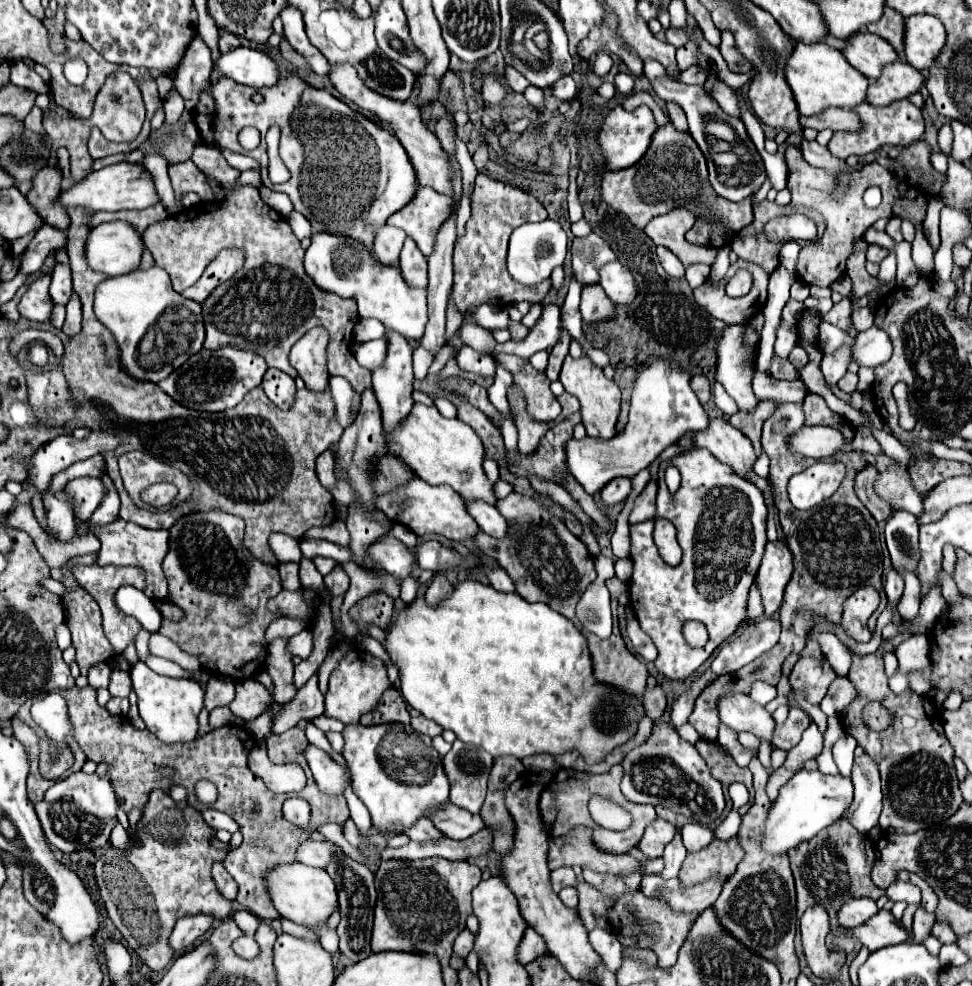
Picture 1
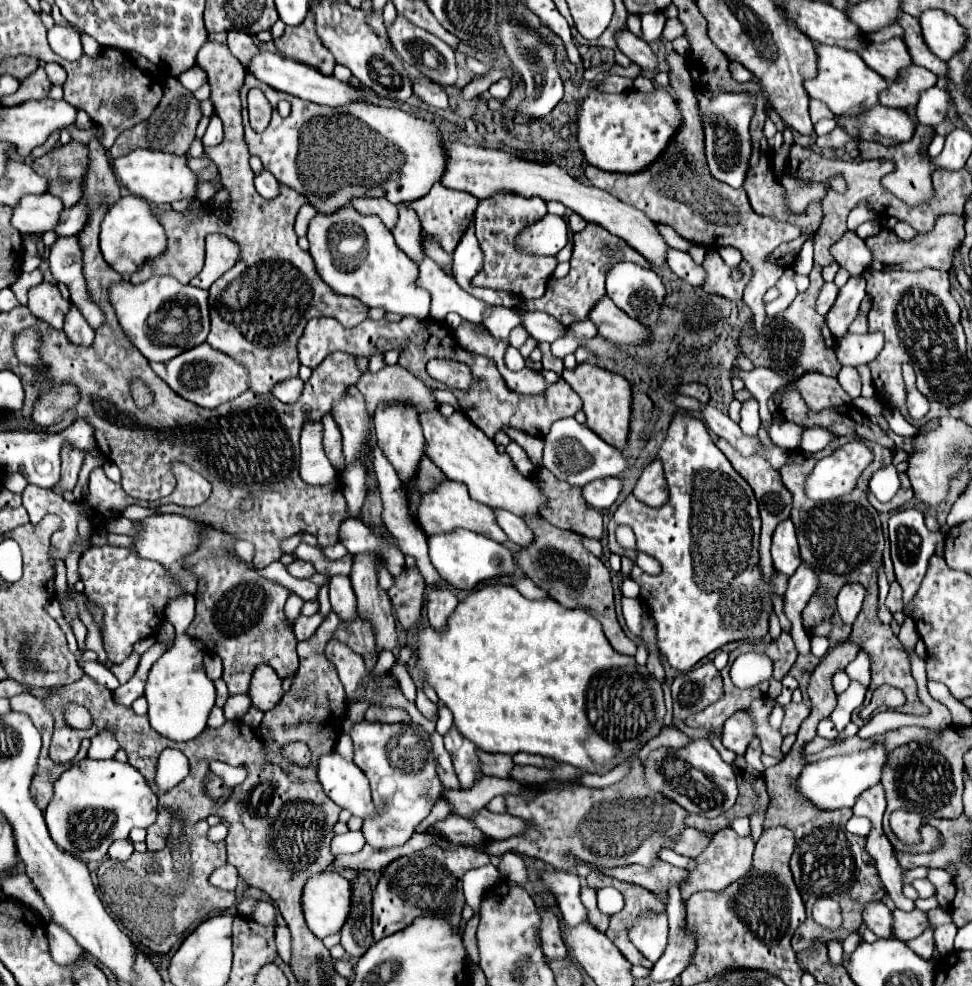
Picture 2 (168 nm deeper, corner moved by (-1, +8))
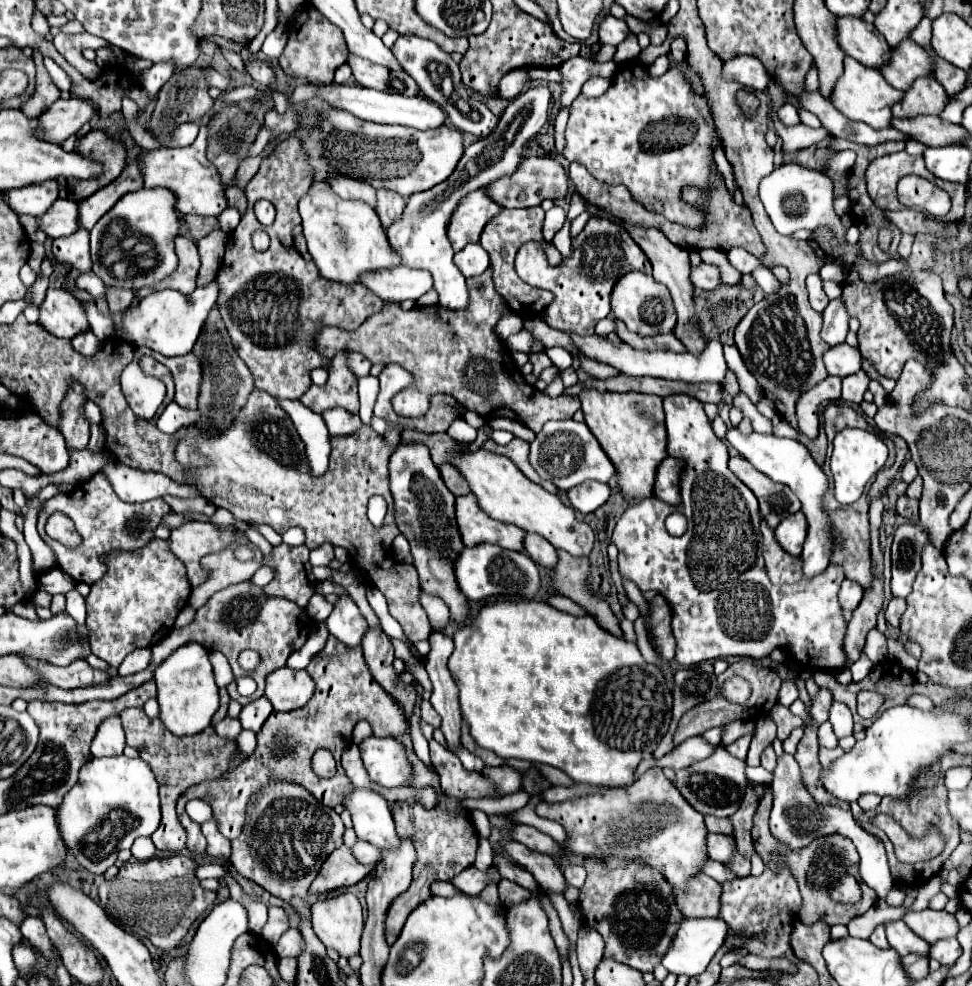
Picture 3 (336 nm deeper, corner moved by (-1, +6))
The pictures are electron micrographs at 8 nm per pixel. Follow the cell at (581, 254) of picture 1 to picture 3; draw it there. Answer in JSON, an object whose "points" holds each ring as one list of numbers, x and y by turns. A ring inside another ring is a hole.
{"points":[[604,218,588,220,582,234,572,242,572,256,556,268,549,265,543,248,536,242,524,244,516,254,518,276,530,286,538,286,554,294,554,300,542,314,544,322,558,330,578,330,578,334,592,334,596,322,610,314,612,286,620,276,632,270,650,274,652,266,630,234]]}

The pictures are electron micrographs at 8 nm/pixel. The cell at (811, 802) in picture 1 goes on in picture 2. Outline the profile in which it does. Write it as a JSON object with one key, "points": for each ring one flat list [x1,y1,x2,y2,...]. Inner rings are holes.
{"points":[[874,742,870,748,852,752,852,754,842,754,842,756,832,756,818,760,814,764,808,764,798,778,798,792,812,800,818,808,822,810,834,810,834,808,852,808,856,804,856,798,866,790,872,788,874,784,880,784,882,778,882,766,888,760,888,750,884,744]]}

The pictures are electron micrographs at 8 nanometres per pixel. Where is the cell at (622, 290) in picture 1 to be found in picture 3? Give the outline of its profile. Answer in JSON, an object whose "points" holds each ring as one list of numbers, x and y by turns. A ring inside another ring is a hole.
{"points":[[628,272,614,284,612,314,620,318,632,332,638,332,642,336,672,332,676,326,676,312,668,288,644,272]]}

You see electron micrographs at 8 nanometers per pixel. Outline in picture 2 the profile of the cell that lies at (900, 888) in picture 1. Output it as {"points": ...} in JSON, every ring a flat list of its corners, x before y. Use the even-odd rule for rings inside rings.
{"points":[[914,880,912,886,916,888,920,898,930,898,934,894,934,884,930,884,930,880]]}

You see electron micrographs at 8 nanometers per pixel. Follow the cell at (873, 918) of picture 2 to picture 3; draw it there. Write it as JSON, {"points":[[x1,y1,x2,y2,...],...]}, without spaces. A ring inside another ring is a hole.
{"points":[[890,920,884,924,886,926,886,938,888,944,900,952,900,956,906,954,928,954,930,952,930,944,922,942,922,938,918,938,902,920]]}

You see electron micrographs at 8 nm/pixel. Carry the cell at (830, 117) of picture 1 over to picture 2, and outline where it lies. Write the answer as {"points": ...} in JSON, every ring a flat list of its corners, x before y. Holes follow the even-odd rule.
{"points":[[878,104,854,118,860,124,862,140,874,140,884,146,908,142,916,132,914,120,910,120,910,116,906,116,900,108,886,108]]}

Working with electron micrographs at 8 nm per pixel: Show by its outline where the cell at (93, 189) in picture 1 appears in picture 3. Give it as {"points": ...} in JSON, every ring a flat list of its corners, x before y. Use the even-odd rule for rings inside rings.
{"points":[[202,124,200,134,192,146,186,148,158,148,142,152,138,156,138,168,146,188,168,188,176,194,176,210,180,214,200,214,200,216,218,216,226,208,224,184,216,167,206,157,210,126]]}

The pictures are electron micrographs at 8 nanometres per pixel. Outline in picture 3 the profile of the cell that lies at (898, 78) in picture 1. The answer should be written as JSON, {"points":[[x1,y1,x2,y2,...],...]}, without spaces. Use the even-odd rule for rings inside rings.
{"points":[[924,76,924,78,914,80,914,84,904,92,902,100,892,106,892,114,898,116,898,118,914,118,914,116,920,116,920,114,940,114,944,110,946,102,948,102,948,94,944,98,944,88,934,78]]}

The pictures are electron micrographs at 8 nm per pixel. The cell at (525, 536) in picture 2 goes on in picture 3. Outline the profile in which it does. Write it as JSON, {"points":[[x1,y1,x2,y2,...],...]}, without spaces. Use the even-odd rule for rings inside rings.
{"points":[[526,532,524,534,524,550,528,552,528,556,544,566,544,568,554,568,556,564,556,548,542,536,538,534,532,534,532,532]]}

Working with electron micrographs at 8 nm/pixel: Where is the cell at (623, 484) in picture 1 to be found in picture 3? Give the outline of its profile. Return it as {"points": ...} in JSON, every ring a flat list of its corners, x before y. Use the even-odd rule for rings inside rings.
{"points":[[586,480,578,486,574,486,568,492,568,498,570,498,570,504,574,510,580,510,582,514,590,514,590,512,598,510,610,498,610,486,602,484,602,482]]}

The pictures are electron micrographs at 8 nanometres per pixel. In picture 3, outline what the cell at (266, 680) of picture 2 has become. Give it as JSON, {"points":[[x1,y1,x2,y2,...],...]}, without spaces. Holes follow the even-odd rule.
{"points":[[288,666,278,668,266,676,264,696,270,700,274,710,290,712,302,708,314,692,314,682,306,670,292,670]]}

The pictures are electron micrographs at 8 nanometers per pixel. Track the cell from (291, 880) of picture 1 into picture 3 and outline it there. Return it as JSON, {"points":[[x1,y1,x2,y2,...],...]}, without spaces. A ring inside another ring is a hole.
{"points":[[340,892,332,898,318,898,312,904,312,926,326,948,334,948,346,958,358,954,364,922,354,894]]}

